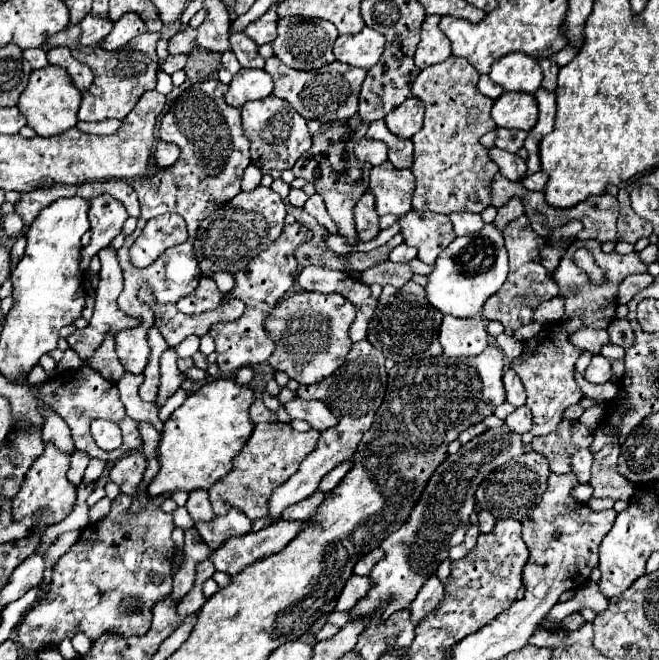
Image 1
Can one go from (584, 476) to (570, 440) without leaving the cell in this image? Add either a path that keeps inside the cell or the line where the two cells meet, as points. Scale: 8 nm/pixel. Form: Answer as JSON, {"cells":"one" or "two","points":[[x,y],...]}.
{"cells":"two","points":[[572,472],[572,458],[574,457],[574,454],[578,452],[578,450],[589,449]]}

